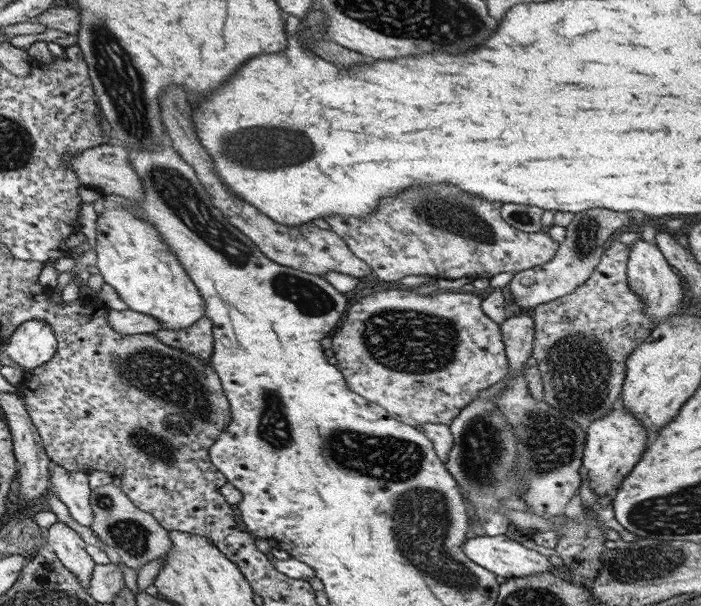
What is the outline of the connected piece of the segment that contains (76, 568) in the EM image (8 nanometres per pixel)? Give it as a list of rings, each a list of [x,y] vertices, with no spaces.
[[[57,520],[53,526],[49,527],[46,543],[51,546],[63,565],[78,576],[80,584],[85,589],[88,588],[96,563],[88,555],[85,549],[86,544],[80,535]]]

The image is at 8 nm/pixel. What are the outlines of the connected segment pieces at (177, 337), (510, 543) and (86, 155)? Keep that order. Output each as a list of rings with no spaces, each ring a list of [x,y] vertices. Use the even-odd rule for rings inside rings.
[[[204,316],[196,324],[184,330],[166,330],[164,328],[153,332],[153,335],[162,340],[162,344],[182,348],[190,356],[198,356],[204,364],[211,362],[214,350],[214,334],[212,322]]]
[[[468,535],[468,539],[462,543],[462,550],[466,556],[478,563],[480,566],[487,568],[495,575],[504,577],[524,577],[534,575],[536,573],[552,573],[556,569],[556,560],[549,558],[535,550],[526,548],[524,543],[510,539],[508,536],[476,536]]]
[[[102,144],[76,153],[71,158],[70,165],[74,168],[78,180],[86,188],[94,188],[102,194],[118,194],[118,196],[124,196],[124,198],[136,202],[144,197],[144,188],[142,188],[142,182],[140,182],[136,170],[130,164],[129,157],[130,150],[126,147]]]

